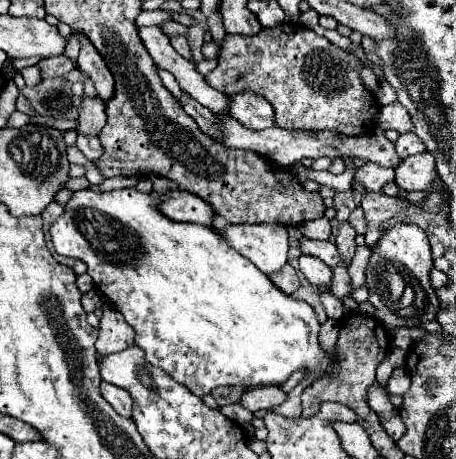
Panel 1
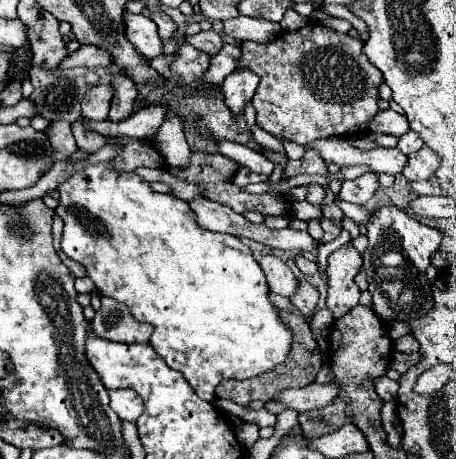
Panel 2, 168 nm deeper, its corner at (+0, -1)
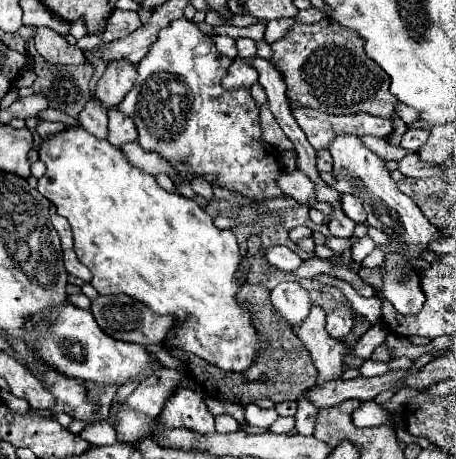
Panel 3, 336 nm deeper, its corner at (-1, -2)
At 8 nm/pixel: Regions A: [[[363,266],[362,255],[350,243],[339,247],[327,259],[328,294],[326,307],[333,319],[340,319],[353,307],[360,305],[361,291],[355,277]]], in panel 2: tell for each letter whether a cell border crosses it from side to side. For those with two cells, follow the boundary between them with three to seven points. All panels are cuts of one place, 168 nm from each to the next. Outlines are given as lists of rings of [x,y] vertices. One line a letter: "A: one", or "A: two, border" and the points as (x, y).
A: one

